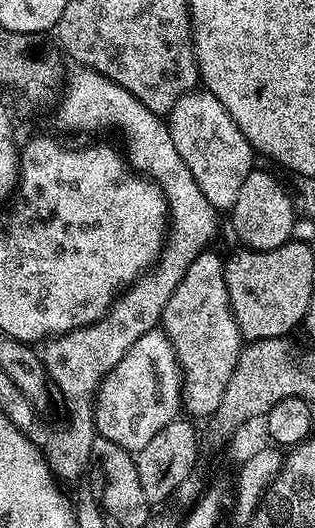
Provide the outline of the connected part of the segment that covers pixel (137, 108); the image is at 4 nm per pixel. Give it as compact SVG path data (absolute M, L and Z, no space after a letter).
M80 68L72 72L67 78L65 92L57 106L59 112L59 121L67 129L105 129L111 126L115 129L121 129L127 139L126 154L129 161L138 172L148 176L151 180L158 182L167 197L169 208L169 240L163 248L162 254L158 260L158 265L145 276L142 276L127 292L116 300L110 312L106 314L97 324L89 325L84 329L75 329L72 333L65 336L55 337L48 340L42 346L41 356L43 366L47 369L47 376L50 384L59 388L59 397L63 400L63 409L67 412L67 417L63 417L55 425L55 430L47 437L47 442L42 442L41 448L43 456L47 458L47 465L51 472L55 474L60 482L75 481L88 472L89 466L93 460L91 452L93 443L97 436L95 431L95 396L99 394L99 385L125 359L125 351L141 339L150 329L156 328L162 322L165 303L169 303L169 295L181 283L181 275L197 259L197 255L208 248L211 236L215 233L215 217L217 210L205 199L205 194L201 187L197 187L197 179L185 167L185 159L177 155L177 147L173 147L171 132L167 130L167 122L160 114L149 111L145 103L141 103L125 87L113 83L105 75L95 73L92 69Z

